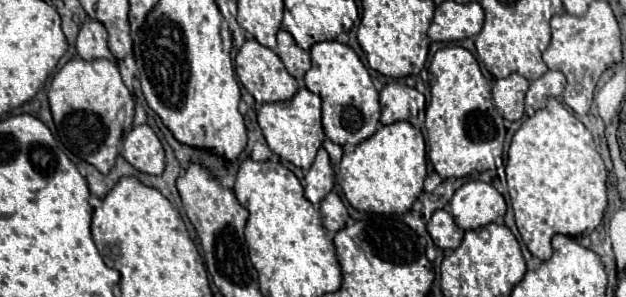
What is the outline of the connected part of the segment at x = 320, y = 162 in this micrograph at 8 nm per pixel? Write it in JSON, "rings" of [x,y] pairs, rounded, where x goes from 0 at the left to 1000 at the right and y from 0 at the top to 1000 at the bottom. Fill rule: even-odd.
{"rings":[[[518,495],[508,502],[508,522],[498,549],[498,562],[492,569],[489,596],[486,596],[489,623],[486,623],[486,657],[489,670],[508,697],[508,684],[530,643],[534,630],[534,576],[524,535],[524,515]]]}

